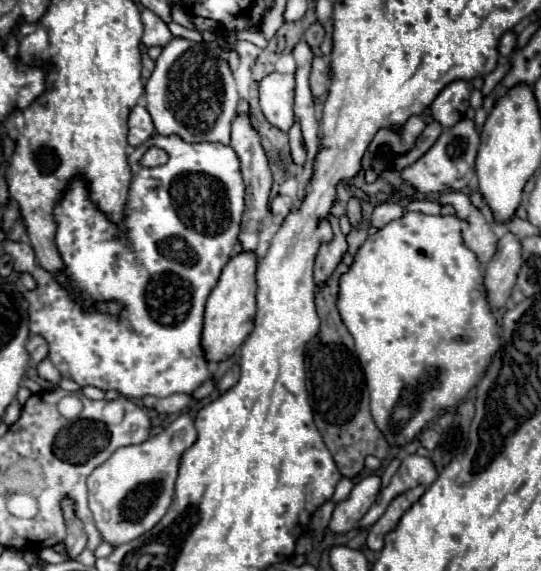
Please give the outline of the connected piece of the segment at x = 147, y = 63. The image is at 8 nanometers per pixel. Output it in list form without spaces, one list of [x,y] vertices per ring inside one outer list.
[[[140,44],[140,52],[142,52],[142,78],[144,80],[148,80],[150,78],[150,74],[152,74],[152,70],[154,70],[154,60],[146,54],[146,46],[144,44]]]

